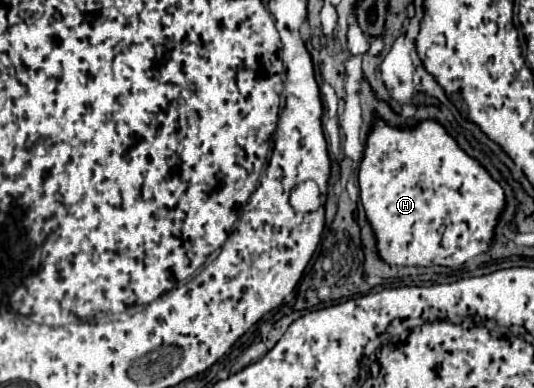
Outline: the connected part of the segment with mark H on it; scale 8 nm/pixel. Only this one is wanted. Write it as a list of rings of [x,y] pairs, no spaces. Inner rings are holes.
[[[377,121],[367,137],[359,167],[359,189],[361,203],[377,237],[379,255],[389,265],[462,267],[465,261],[487,251],[493,227],[505,207],[499,183],[475,159],[463,153],[437,121],[421,121],[415,129],[393,129],[385,121]]]

